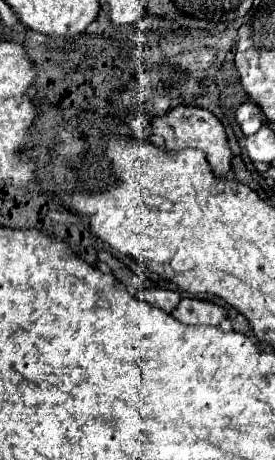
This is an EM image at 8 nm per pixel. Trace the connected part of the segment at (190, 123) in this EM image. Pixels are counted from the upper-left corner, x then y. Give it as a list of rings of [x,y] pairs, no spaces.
[[[176,104],[170,112],[166,112],[162,116],[154,116],[154,120],[150,120],[150,126],[152,126],[154,134],[164,138],[168,150],[180,150],[180,148],[186,148],[186,146],[200,148],[206,154],[206,158],[212,166],[212,172],[216,176],[224,176],[230,170],[228,138],[226,138],[224,126],[220,124],[220,120],[212,112],[208,112],[204,108],[198,108],[198,106]]]

